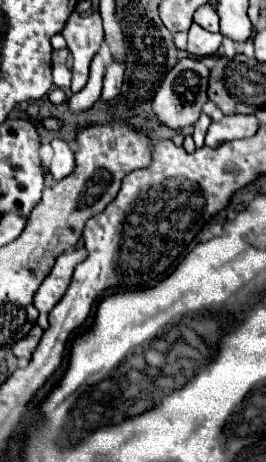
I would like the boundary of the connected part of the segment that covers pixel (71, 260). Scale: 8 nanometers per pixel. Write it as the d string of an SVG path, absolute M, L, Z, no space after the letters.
M76 248L76 250L64 252L62 256L58 256L54 268L50 270L50 276L46 276L46 280L38 288L38 292L34 296L34 306L40 312L38 326L42 330L48 328L48 314L50 314L50 310L66 294L66 290L70 286L70 280L72 280L72 272L78 266L78 262L86 260L86 254L88 254L86 248Z

